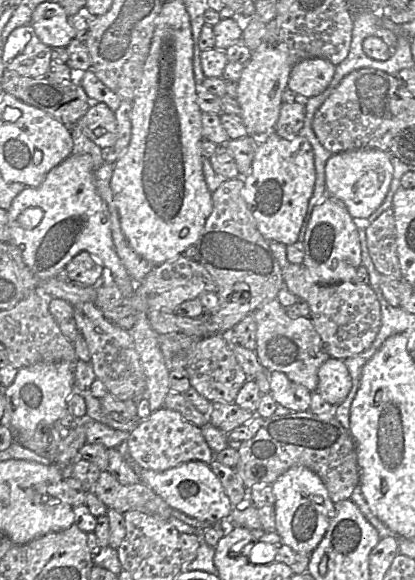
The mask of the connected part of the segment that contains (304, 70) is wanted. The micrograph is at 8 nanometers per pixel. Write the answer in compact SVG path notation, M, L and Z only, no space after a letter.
M326 59L301 60L292 67L288 88L306 98L317 96L330 85L335 69L336 66Z

